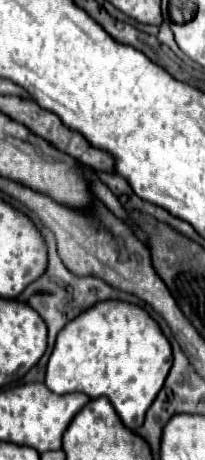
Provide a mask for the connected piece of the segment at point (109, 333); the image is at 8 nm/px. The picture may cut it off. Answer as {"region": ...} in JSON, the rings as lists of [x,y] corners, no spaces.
{"region":[[[104,301],[78,315],[56,337],[46,367],[46,387],[58,395],[84,393],[90,399],[108,397],[128,429],[138,429],[172,367],[172,349],[158,323],[140,307],[124,301]]]}

